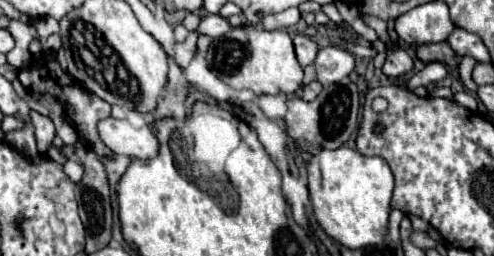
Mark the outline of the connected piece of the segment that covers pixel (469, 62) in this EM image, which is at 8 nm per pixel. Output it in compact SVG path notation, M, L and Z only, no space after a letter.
M464 57L458 71L460 71L460 81L464 83L464 87L470 91L470 93L476 93L478 85L472 81L472 69L476 65L476 59L474 57Z

